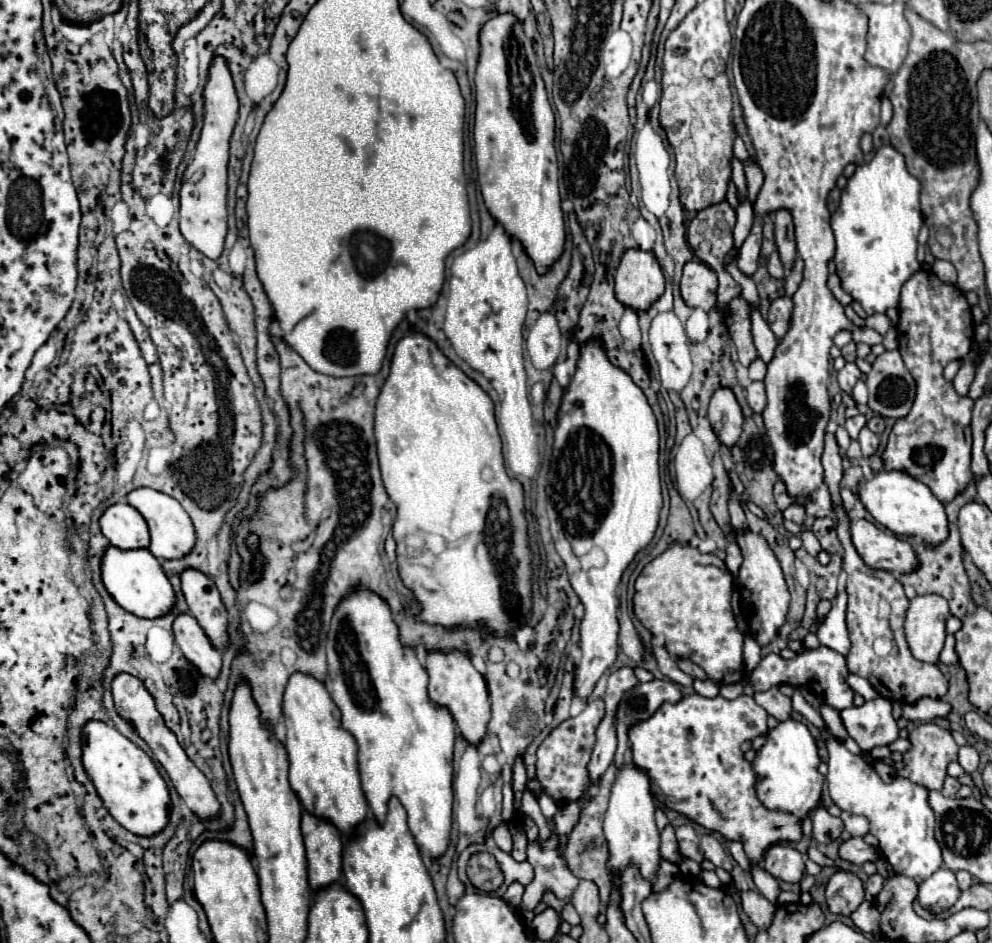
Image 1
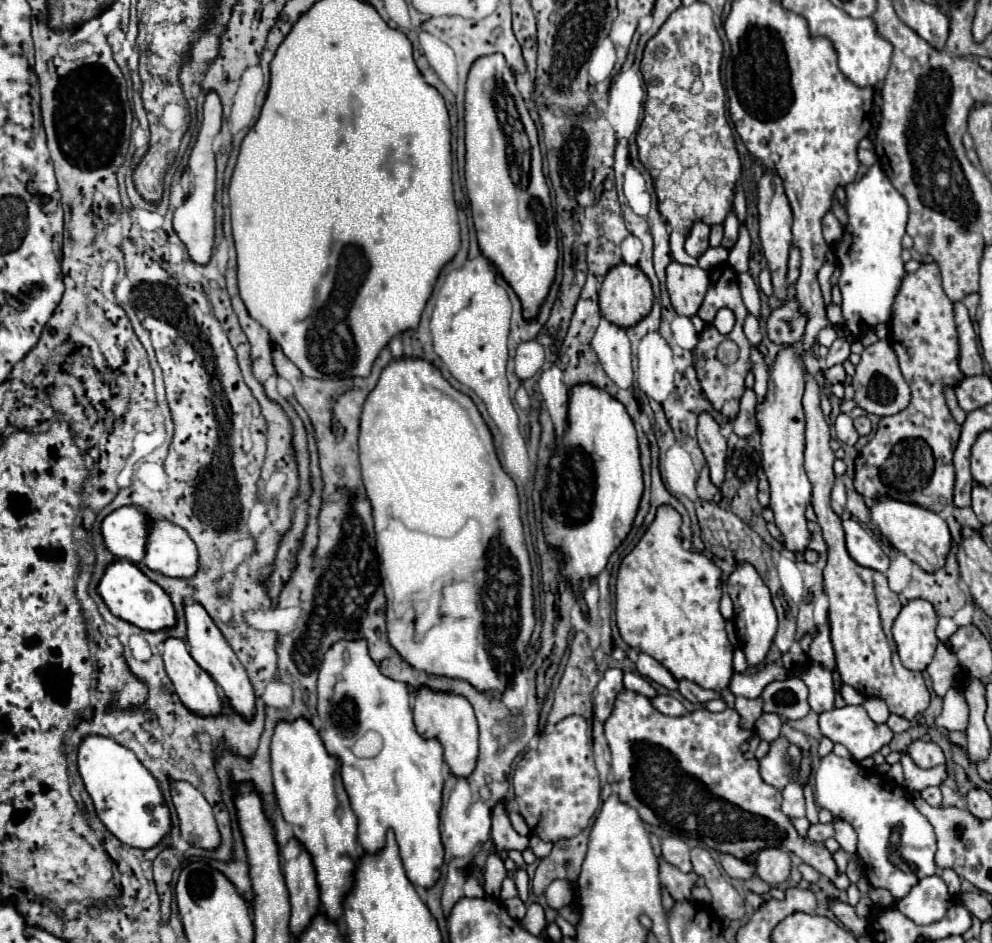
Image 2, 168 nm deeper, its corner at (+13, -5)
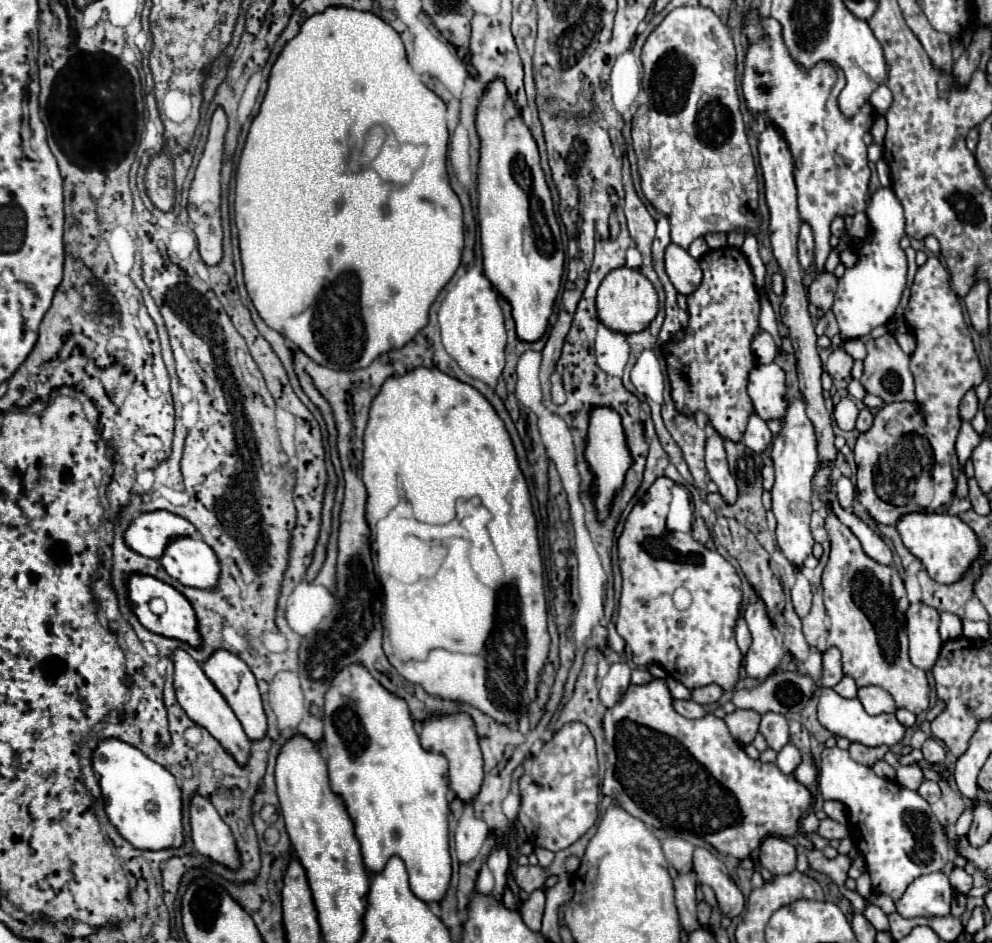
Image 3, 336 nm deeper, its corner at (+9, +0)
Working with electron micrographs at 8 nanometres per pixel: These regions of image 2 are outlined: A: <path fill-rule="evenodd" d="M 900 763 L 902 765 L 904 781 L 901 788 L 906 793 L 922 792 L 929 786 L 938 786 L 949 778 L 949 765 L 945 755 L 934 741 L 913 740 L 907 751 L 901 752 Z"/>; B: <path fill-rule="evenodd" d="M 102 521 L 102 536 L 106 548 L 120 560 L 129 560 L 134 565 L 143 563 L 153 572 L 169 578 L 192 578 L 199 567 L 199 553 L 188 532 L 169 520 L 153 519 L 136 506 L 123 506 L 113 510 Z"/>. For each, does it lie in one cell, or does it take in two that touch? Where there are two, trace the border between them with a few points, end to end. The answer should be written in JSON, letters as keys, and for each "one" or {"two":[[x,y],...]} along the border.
{"A":{"two":[[907,751],[921,767],[928,768],[945,763]]},"B":{"two":[[153,519],[148,526],[145,556],[141,560],[142,562]]}}

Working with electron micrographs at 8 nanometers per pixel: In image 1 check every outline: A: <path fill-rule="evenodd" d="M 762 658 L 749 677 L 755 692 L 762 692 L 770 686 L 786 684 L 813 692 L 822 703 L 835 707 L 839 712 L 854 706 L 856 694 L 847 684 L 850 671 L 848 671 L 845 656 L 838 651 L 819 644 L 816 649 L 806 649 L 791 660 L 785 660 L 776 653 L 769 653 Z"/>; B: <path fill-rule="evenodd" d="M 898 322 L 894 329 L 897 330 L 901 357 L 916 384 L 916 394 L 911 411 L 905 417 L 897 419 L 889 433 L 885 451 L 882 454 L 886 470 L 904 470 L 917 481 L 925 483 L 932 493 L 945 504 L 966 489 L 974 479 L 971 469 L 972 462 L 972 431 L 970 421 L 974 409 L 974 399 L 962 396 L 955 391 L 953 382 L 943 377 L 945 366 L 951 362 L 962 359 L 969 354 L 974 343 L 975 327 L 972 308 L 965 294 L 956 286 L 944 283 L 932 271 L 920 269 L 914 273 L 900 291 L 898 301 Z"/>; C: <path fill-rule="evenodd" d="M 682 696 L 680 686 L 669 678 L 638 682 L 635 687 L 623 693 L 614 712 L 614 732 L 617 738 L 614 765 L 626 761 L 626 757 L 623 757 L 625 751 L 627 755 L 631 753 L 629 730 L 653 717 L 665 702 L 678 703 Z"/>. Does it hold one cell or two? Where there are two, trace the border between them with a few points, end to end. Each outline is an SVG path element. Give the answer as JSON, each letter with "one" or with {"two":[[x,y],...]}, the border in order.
{"A":"one","B":"one","C":"one"}

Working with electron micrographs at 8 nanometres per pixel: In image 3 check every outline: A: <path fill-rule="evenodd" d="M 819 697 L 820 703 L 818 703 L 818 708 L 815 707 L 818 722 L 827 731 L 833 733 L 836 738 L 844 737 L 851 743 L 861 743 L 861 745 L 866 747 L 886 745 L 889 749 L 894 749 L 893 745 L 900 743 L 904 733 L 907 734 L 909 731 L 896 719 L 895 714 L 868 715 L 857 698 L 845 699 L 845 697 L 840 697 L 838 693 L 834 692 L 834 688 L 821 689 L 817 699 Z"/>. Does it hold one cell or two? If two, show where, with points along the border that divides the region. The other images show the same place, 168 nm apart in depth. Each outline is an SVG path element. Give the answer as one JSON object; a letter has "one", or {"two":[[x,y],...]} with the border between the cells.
{"A":"one"}

